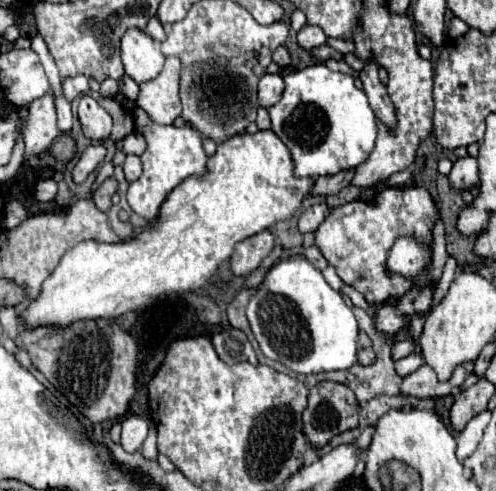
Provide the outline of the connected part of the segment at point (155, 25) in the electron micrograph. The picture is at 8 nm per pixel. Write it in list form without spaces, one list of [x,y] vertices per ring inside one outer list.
[[[151,18],[151,20],[149,20],[145,32],[147,32],[153,40],[157,40],[157,42],[163,42],[163,40],[165,40],[165,28],[161,26],[161,22],[159,22],[157,18]]]

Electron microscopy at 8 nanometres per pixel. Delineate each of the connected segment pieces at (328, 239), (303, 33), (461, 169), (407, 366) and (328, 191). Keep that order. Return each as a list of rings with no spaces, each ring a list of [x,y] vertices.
[[[385,188],[377,194],[375,206],[355,200],[353,204],[333,208],[317,228],[315,242],[325,260],[337,270],[339,278],[347,286],[359,286],[359,292],[363,292],[369,304],[381,304],[389,296],[397,298],[411,288],[411,282],[403,276],[389,276],[385,272],[385,258],[393,240],[397,236],[415,236],[417,240],[431,244],[431,230],[437,216],[439,210],[425,188]]]
[[[305,26],[297,32],[297,40],[299,40],[299,46],[305,48],[305,50],[313,50],[317,46],[323,46],[327,42],[327,36],[325,32],[319,28],[319,26]]]
[[[473,156],[459,158],[453,164],[453,170],[449,174],[449,180],[455,190],[467,190],[479,182],[479,170],[477,170],[477,160]]]
[[[411,354],[411,356],[401,358],[401,360],[395,362],[395,372],[397,372],[401,378],[405,378],[405,376],[409,376],[411,372],[415,372],[417,366],[421,366],[421,364],[423,364],[421,354]]]
[[[349,170],[349,172],[339,172],[339,174],[335,174],[335,176],[319,176],[319,178],[315,178],[315,182],[313,182],[311,194],[313,194],[313,196],[339,194],[341,188],[349,186],[351,178],[353,178],[353,170]]]

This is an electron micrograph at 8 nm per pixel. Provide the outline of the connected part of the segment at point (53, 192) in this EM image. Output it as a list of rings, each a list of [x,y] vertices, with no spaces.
[[[41,180],[35,186],[35,198],[39,202],[55,202],[55,198],[57,198],[57,182],[55,180]]]

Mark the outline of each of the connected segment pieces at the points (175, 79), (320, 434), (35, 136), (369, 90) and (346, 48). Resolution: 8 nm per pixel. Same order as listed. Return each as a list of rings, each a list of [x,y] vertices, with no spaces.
[[[167,58],[163,72],[155,80],[139,86],[137,106],[141,106],[157,124],[173,124],[175,118],[181,116],[179,72],[181,62],[177,58]]]
[[[321,382],[315,388],[311,388],[309,392],[309,406],[303,412],[303,432],[305,438],[311,442],[311,446],[323,448],[331,442],[333,436],[345,432],[345,430],[353,430],[359,428],[359,406],[357,400],[353,396],[353,390],[349,390],[345,384],[337,384],[337,382]]]
[[[53,94],[43,96],[29,106],[29,118],[23,132],[25,142],[25,160],[47,152],[53,140],[59,136],[57,128],[57,114],[55,114],[55,100]]]
[[[371,58],[371,60],[365,62],[365,68],[361,70],[359,78],[361,78],[361,82],[363,82],[363,92],[367,94],[369,106],[373,108],[375,116],[377,116],[389,130],[393,130],[393,128],[397,126],[397,112],[395,112],[393,102],[391,102],[391,98],[389,98],[389,94],[387,94],[387,88],[381,84],[377,72],[379,72],[379,64],[377,64],[377,60]]]
[[[349,38],[329,40],[327,44],[329,44],[331,48],[335,48],[335,50],[339,50],[339,52],[343,52],[343,54],[353,54],[353,52],[355,52],[355,44],[353,44],[353,40],[349,40]]]

